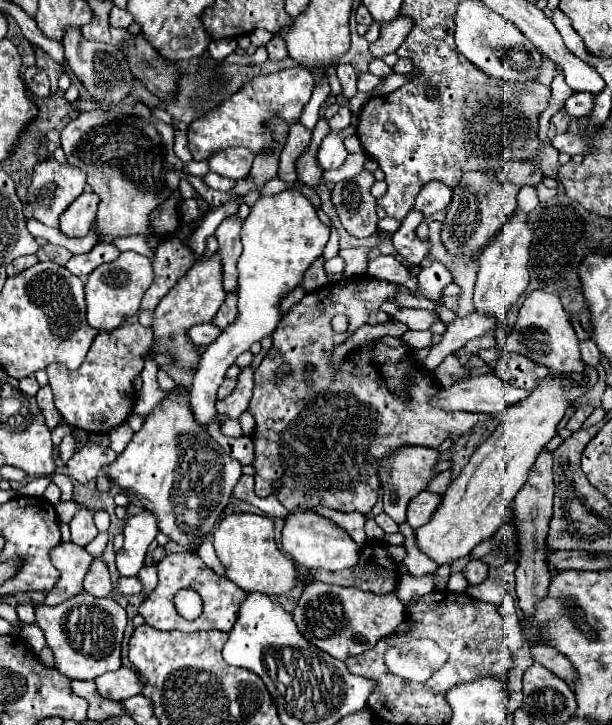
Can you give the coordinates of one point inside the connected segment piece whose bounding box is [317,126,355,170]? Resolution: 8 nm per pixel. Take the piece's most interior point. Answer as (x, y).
(332, 154)

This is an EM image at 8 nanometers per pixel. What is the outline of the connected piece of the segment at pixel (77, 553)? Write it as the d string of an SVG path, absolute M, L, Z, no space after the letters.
M59 542L55 548L49 552L51 562L57 566L61 572L61 578L51 590L51 594L45 598L47 606L55 606L59 602L65 602L67 598L83 592L83 574L87 574L87 568L93 560L93 556L79 544L73 542Z

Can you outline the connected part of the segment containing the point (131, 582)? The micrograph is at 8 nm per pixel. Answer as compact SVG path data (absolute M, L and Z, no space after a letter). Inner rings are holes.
M121 578L117 588L121 594L139 594L143 590L143 584L139 578Z

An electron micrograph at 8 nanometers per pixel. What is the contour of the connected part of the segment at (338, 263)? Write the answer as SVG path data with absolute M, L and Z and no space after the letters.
M335 256L335 258L325 262L325 272L327 274L343 274L343 270L345 270L345 260L341 256Z

